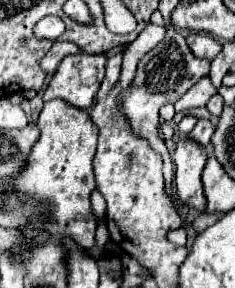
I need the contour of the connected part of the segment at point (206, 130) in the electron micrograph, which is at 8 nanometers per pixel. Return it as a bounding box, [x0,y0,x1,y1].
[182,119,214,147]

